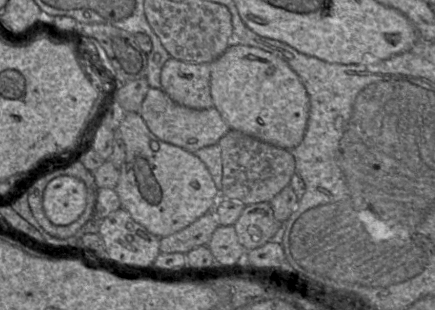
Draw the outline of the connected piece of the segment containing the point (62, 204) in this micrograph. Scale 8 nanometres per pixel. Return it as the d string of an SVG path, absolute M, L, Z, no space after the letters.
M59 176L51 180L43 194L43 209L47 218L57 226L74 223L87 204L87 186L74 176Z

